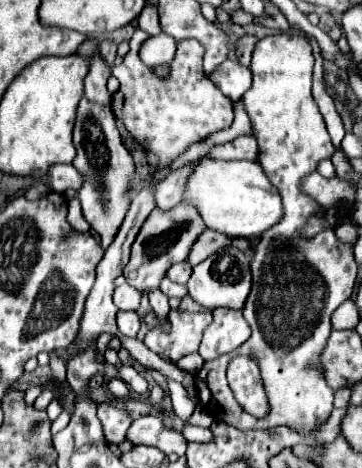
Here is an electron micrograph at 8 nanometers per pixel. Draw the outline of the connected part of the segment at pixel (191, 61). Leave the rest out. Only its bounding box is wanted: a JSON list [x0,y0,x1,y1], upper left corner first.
[111,29,233,169]

